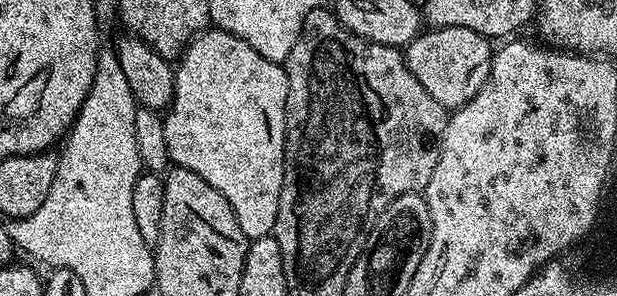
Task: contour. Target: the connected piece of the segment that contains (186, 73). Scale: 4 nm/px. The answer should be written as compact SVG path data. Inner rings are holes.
M208 28L197 34L188 43L188 47L184 49L183 54L178 59L178 65L175 67L174 73L176 83L174 84L172 105L168 107L163 115L169 163L172 166L190 168L190 172L198 172L198 176L202 176L202 180L206 180L211 186L218 188L222 192L222 196L226 196L230 208L234 208L234 216L238 216L238 228L242 228L242 232L249 240L269 237L276 229L278 200L284 183L284 109L286 108L286 96L288 95L288 77L283 65L266 60L266 56L258 56L258 52L254 52L254 48L250 48L250 44L246 44L246 40L238 40L238 36L234 36L230 32Z

